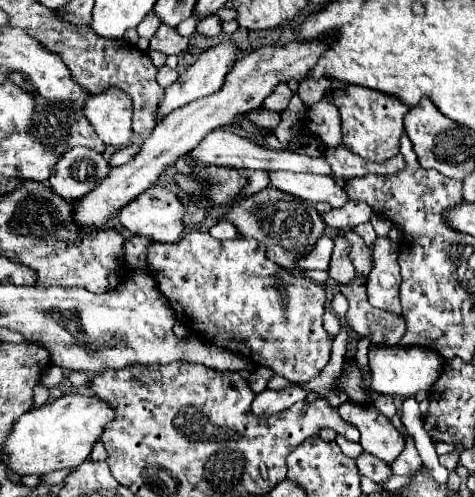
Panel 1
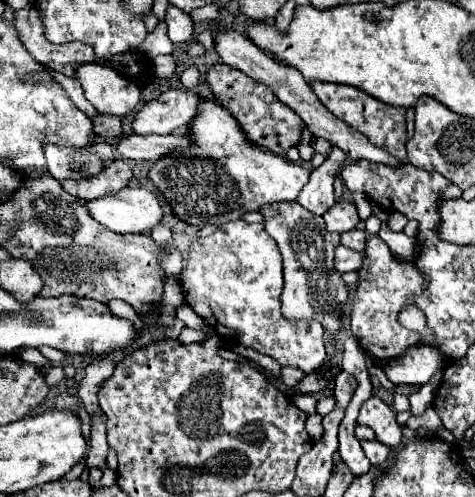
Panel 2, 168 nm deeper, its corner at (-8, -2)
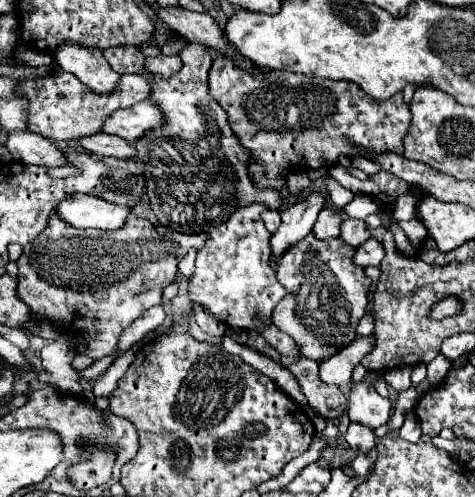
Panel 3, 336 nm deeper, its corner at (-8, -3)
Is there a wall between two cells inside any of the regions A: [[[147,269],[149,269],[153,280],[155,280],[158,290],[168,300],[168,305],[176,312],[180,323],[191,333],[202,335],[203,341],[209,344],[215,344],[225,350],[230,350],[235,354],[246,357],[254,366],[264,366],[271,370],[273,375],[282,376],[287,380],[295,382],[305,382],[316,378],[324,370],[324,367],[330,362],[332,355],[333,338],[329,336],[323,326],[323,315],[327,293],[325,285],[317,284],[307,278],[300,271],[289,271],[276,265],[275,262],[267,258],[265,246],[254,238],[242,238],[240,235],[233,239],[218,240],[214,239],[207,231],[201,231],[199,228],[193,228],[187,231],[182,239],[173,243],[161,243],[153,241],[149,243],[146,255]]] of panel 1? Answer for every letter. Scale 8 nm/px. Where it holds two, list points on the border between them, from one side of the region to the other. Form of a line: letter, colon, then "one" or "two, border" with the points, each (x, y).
A: one

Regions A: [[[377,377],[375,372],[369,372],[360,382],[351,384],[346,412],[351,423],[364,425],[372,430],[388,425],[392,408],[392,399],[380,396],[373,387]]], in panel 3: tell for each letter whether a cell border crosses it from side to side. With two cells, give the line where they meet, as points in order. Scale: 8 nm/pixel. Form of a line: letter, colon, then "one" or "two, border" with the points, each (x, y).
A: one

